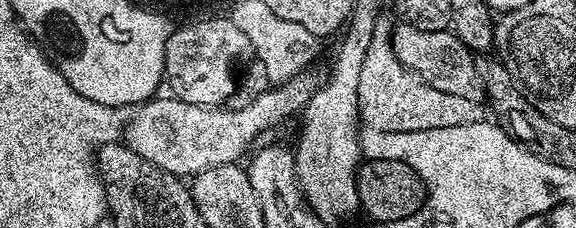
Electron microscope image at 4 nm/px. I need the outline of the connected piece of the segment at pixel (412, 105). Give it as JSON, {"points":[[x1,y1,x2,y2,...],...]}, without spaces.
{"points":[[385,17,378,18,371,45,365,50,363,67,359,69,357,109,364,126,387,129,389,133,411,133,415,129,447,129,451,125,482,122,487,115,486,108,469,98,468,94,452,96,439,92,403,66,391,46,391,23]]}

